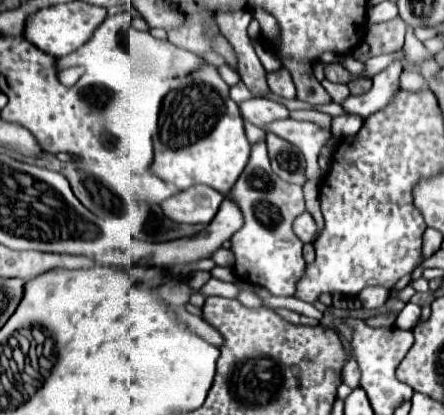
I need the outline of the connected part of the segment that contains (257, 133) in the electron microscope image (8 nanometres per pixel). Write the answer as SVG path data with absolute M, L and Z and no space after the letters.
M245 123L245 133L247 133L247 139L249 139L251 145L257 145L257 143L265 141L265 131L255 127L255 125L251 125L251 123Z

